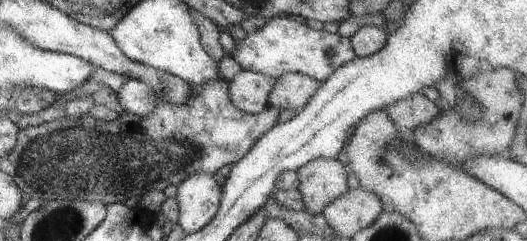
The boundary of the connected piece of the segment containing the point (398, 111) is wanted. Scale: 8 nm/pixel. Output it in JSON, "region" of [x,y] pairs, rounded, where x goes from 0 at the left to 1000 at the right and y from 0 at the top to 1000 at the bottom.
{"region":[[[801,382],[776,390],[729,456],[759,548],[778,556],[793,519],[808,515],[835,481],[837,456],[827,427],[812,411]]]}

